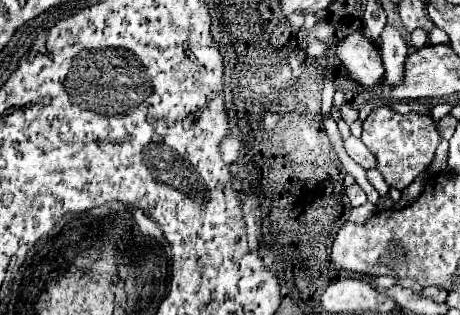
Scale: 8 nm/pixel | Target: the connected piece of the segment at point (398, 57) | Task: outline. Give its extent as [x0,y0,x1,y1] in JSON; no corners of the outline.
[378,22,408,84]

